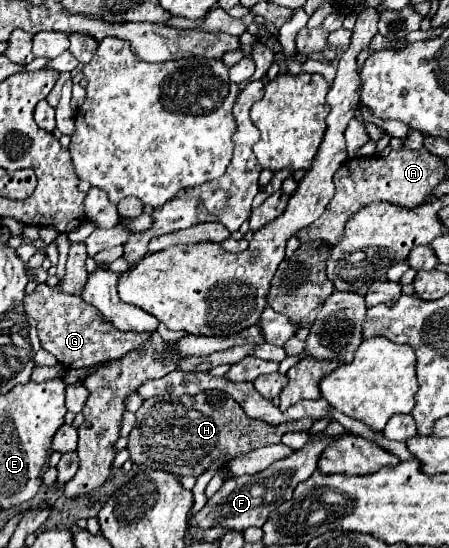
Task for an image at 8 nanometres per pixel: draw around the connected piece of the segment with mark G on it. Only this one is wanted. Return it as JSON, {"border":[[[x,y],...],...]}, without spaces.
{"border":[[[46,283],[38,285],[32,295],[26,295],[24,307],[28,307],[28,315],[36,320],[42,347],[48,353],[52,353],[64,367],[90,367],[94,363],[120,359],[128,351],[144,345],[150,337],[116,331],[116,327],[100,319],[100,311],[92,309],[90,303],[84,303],[82,297],[62,291],[60,285],[56,287],[48,287]]]}

